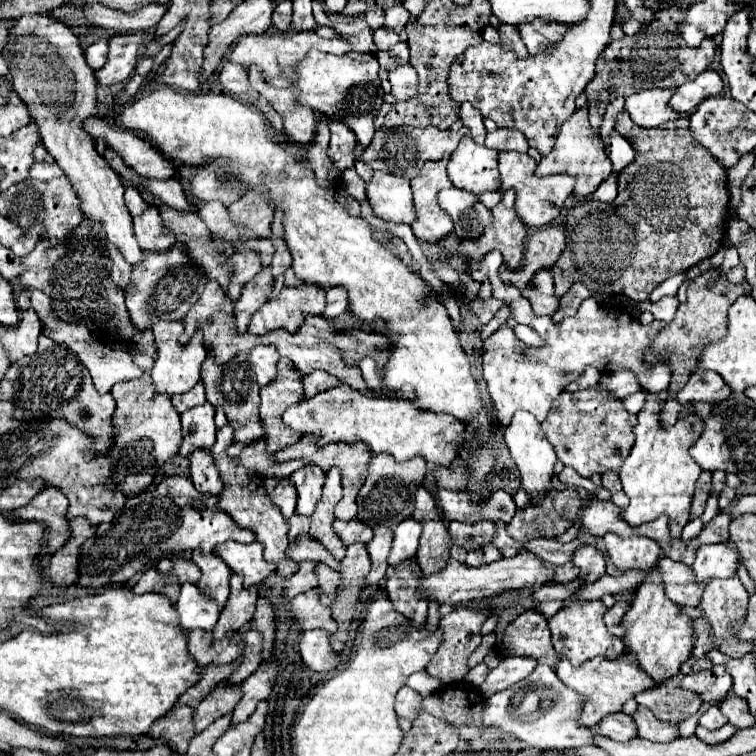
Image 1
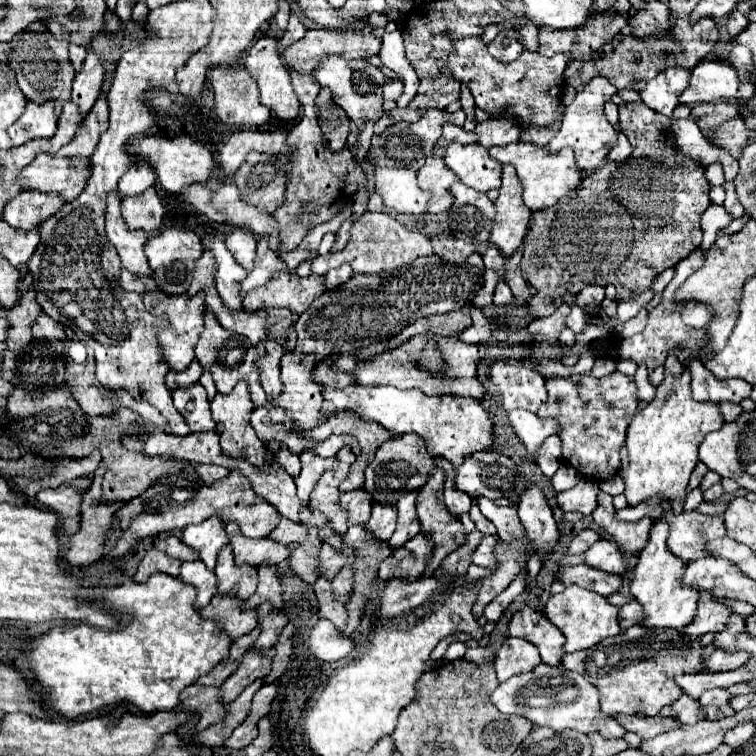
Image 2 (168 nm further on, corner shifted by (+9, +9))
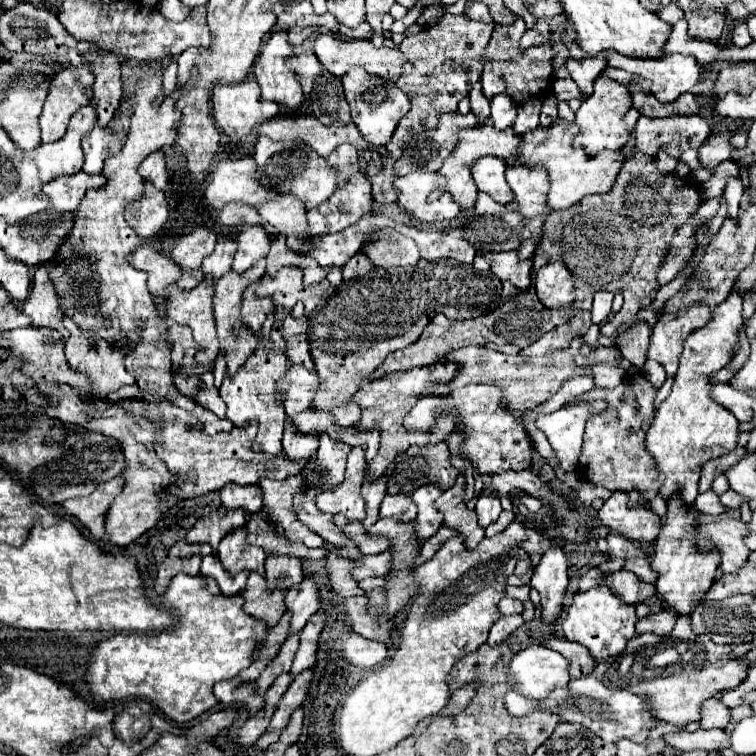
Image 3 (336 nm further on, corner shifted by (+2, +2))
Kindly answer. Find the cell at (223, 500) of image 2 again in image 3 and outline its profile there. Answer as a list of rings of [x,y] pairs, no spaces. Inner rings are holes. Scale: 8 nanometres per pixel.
[[[292,475],[284,481],[260,479],[258,485],[264,495],[262,513],[266,515],[268,523],[280,525],[284,529],[286,541],[290,541],[290,543],[302,541],[306,547],[322,547],[324,539],[320,535],[316,535],[314,531],[310,531],[306,525],[302,525],[294,517],[294,509],[292,509],[294,493],[298,493],[300,489],[308,489],[310,483],[314,483],[314,479],[312,477],[306,479],[304,475]]]

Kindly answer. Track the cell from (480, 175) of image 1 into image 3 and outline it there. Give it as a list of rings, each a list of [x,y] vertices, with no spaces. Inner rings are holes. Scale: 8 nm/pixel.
[[[480,157],[472,165],[472,179],[476,181],[478,191],[488,193],[494,201],[506,205],[514,199],[506,179],[504,179],[506,163],[502,163],[500,157]]]

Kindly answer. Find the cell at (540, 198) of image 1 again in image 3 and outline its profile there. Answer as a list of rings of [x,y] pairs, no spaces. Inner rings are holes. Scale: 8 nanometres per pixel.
[[[556,121],[550,127],[536,127],[534,131],[528,131],[526,135],[522,135],[522,143],[516,151],[514,163],[506,163],[508,167],[536,167],[542,165],[548,173],[548,181],[550,181],[550,191],[548,191],[548,207],[558,211],[558,209],[568,209],[570,205],[578,203],[584,195],[590,193],[606,193],[610,191],[624,153],[612,153],[612,151],[602,151],[596,157],[588,157],[584,151],[574,151],[572,149],[572,139],[578,133],[576,123],[566,123],[566,121]]]

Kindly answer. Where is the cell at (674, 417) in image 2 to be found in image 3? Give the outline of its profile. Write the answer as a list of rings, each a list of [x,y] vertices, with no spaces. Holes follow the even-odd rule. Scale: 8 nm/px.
[[[732,291],[728,299],[718,305],[718,315],[714,315],[706,327],[694,331],[694,335],[688,335],[684,343],[672,391],[658,407],[656,417],[646,433],[646,451],[652,455],[656,471],[664,477],[664,483],[658,491],[658,495],[664,499],[682,493],[690,485],[690,501],[694,503],[702,465],[726,451],[732,451],[738,443],[738,419],[710,399],[708,375],[722,369],[730,361],[734,347],[738,345],[740,327],[744,327],[742,299],[736,291]]]

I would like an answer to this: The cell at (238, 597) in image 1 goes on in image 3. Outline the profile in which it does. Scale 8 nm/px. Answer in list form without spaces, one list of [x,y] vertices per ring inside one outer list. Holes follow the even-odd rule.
[[[244,527],[234,531],[234,535],[228,535],[226,539],[222,539],[218,547],[218,559],[232,575],[242,571],[258,571],[260,575],[264,575],[266,553],[262,551],[262,547],[246,547]]]

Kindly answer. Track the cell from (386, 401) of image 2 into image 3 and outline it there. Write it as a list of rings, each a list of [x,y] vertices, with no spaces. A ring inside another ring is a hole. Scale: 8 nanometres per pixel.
[[[466,385],[462,389],[452,391],[448,397],[420,397],[418,403],[406,413],[404,427],[408,431],[426,431],[430,433],[436,425],[438,417],[450,415],[456,411],[456,431],[462,435],[460,441],[460,457],[470,461],[470,465],[478,473],[502,473],[508,469],[520,471],[532,465],[532,445],[526,429],[516,421],[516,417],[502,409],[498,399],[502,391],[490,385]]]

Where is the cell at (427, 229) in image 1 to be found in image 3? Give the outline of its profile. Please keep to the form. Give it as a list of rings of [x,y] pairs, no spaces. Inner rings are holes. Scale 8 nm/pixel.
[[[486,121],[484,125],[480,127],[474,127],[474,129],[462,129],[458,133],[458,143],[452,151],[452,155],[444,161],[444,165],[440,167],[438,175],[444,177],[446,185],[442,191],[448,191],[454,201],[460,205],[462,211],[466,209],[472,209],[474,203],[476,203],[476,195],[478,195],[478,189],[476,189],[476,183],[470,175],[470,163],[474,163],[474,159],[480,159],[484,155],[494,155],[494,157],[506,157],[506,155],[514,155],[514,147],[518,147],[518,139],[512,131],[512,127],[504,129],[504,131],[498,131],[492,121]]]

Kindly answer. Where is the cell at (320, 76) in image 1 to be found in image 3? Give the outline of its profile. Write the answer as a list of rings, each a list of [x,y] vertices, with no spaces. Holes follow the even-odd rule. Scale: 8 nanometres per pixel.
[[[352,67],[342,77],[342,85],[344,85],[346,101],[352,111],[352,121],[360,129],[362,137],[372,145],[386,145],[390,141],[400,117],[406,115],[410,109],[410,97],[404,91],[400,91],[394,83],[390,83],[388,79],[370,75],[362,67]]]

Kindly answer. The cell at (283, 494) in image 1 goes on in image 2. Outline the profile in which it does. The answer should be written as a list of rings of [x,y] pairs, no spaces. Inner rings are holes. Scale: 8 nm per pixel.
[[[281,444],[279,450],[277,450],[277,454],[275,454],[275,458],[277,458],[277,462],[279,462],[281,466],[285,466],[285,470],[287,470],[293,478],[299,474],[299,468],[301,468],[301,464],[299,464],[299,454],[289,452],[289,448],[283,448],[283,444]]]

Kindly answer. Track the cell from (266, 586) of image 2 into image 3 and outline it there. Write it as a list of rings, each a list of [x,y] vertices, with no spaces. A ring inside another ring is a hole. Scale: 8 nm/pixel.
[[[270,555],[266,559],[266,581],[272,589],[292,589],[302,583],[302,563],[294,557]]]

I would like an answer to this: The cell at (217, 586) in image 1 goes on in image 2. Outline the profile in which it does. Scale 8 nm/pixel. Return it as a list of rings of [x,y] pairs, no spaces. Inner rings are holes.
[[[211,516],[203,524],[195,524],[191,528],[185,528],[181,540],[187,546],[199,550],[199,560],[203,560],[205,566],[211,570],[215,568],[217,554],[219,554],[221,546],[225,546],[229,542],[227,532],[225,532],[225,524],[223,524],[223,520],[219,520],[219,516]]]

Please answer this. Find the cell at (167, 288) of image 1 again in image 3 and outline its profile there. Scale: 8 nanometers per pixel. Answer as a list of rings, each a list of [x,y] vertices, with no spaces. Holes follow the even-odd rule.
[[[204,227],[194,229],[192,233],[184,235],[176,247],[170,251],[170,257],[180,265],[182,277],[178,279],[178,289],[194,289],[202,279],[202,261],[214,251],[216,235]]]

